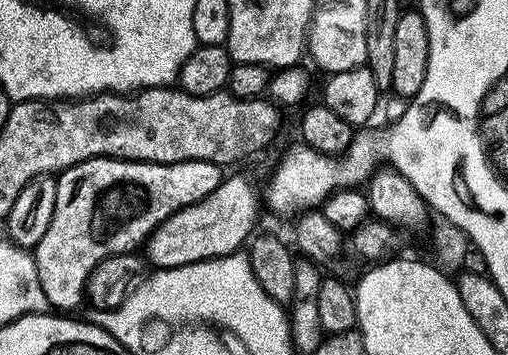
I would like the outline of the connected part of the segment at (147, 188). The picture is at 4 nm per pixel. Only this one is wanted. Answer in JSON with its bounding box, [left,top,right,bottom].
[35,158,222,312]

